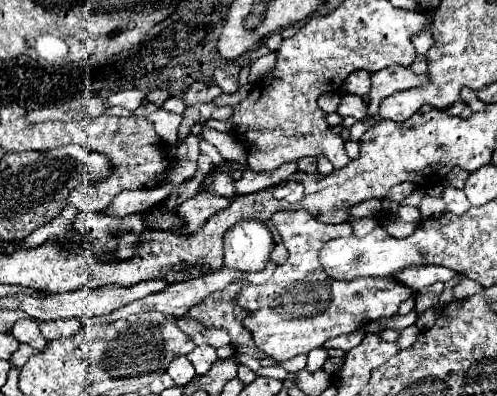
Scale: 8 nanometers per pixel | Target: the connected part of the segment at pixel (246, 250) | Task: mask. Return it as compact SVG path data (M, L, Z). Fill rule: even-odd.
M242 221L230 227L224 239L224 265L240 271L262 271L274 239L270 229L258 221Z

